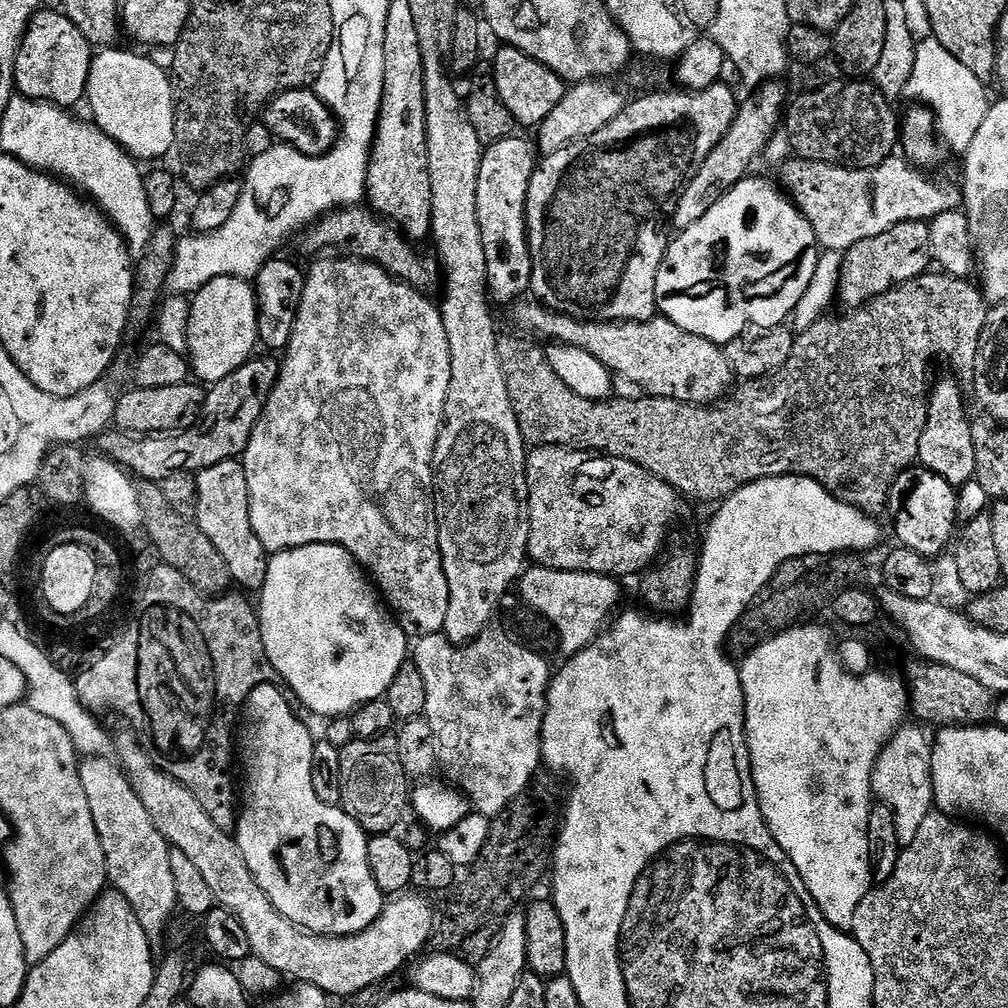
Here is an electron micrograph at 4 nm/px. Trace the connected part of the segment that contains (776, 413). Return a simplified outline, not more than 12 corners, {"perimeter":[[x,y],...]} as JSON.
{"perimeter":[[925,274],[799,333],[715,406],[587,400],[523,335],[532,446],[681,497],[805,476],[876,514],[917,463],[935,356],[990,305]]}

